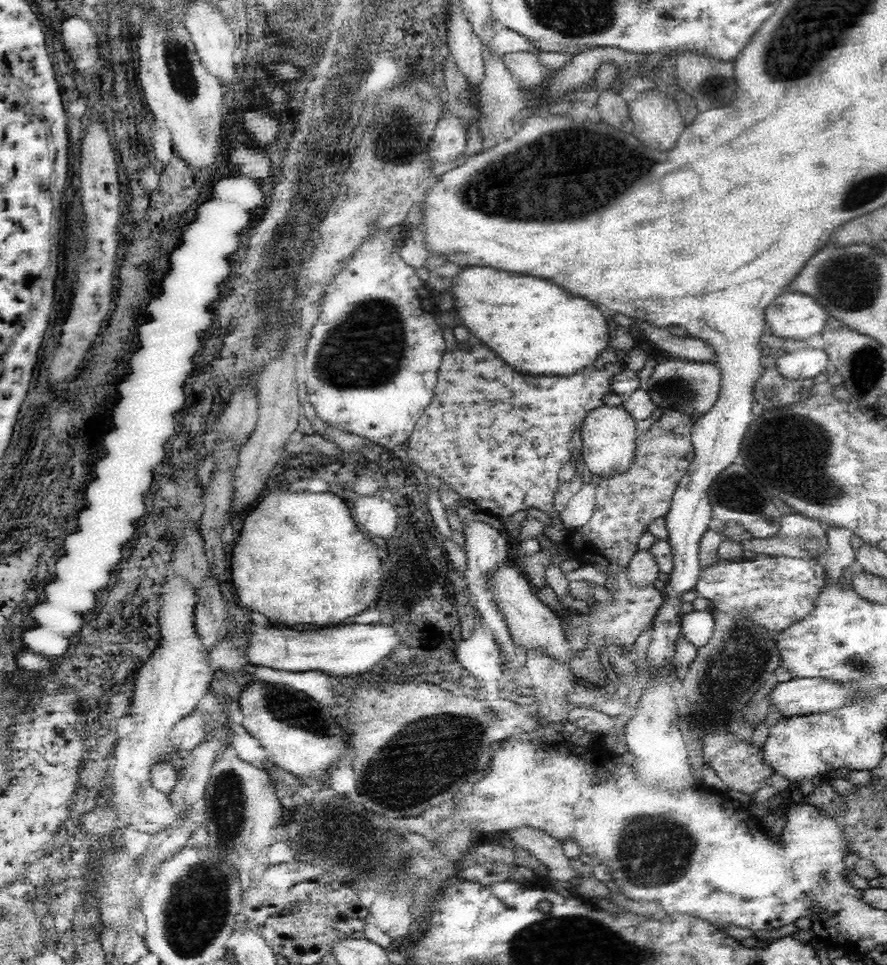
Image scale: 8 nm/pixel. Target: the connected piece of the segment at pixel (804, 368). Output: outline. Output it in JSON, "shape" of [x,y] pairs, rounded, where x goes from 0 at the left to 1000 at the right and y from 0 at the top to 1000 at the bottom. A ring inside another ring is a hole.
{"shape":[[[902,361],[896,365],[884,365],[875,370],[874,380],[884,392],[893,394],[920,393],[924,385],[930,384],[932,373],[931,365],[927,362]]]}

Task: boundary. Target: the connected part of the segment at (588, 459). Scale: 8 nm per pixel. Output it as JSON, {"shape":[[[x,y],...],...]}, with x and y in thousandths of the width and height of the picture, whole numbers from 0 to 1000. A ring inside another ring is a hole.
{"shape":[[[682,419],[665,425],[660,432],[654,438],[653,446],[656,472],[664,487],[681,493],[681,491],[707,486],[713,477],[714,460],[719,451],[715,434],[702,423]]]}

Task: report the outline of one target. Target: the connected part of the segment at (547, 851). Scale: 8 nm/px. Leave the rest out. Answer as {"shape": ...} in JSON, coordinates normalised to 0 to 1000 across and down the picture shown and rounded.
{"shape":[[[586,855],[573,859],[576,873],[599,883],[618,898],[619,912],[634,914],[648,908],[651,893],[636,886],[634,875],[622,869],[617,862],[598,855]]]}

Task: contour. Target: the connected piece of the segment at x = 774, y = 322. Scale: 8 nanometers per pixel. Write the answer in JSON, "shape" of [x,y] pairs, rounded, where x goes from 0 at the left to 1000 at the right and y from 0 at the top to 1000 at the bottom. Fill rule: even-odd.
{"shape":[[[882,303],[861,322],[862,338],[875,350],[893,350],[903,354],[926,344],[935,328],[912,307]]]}

